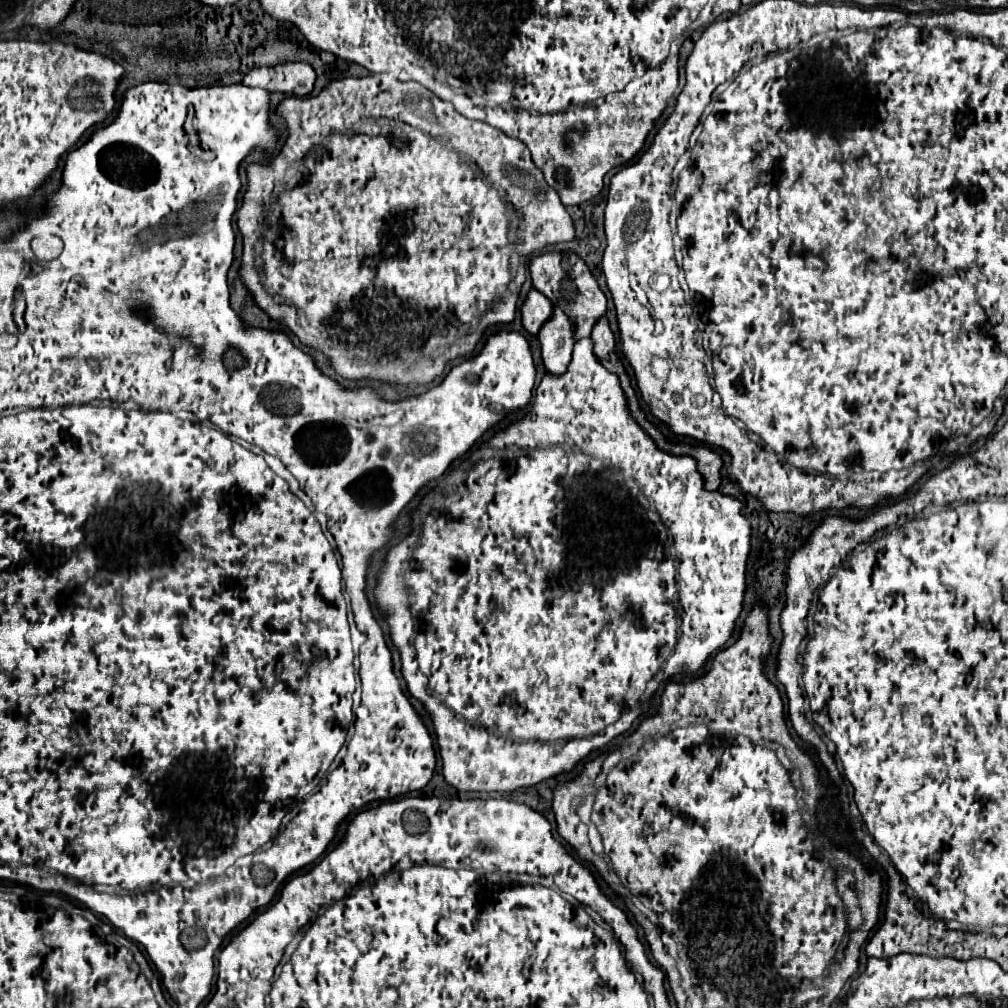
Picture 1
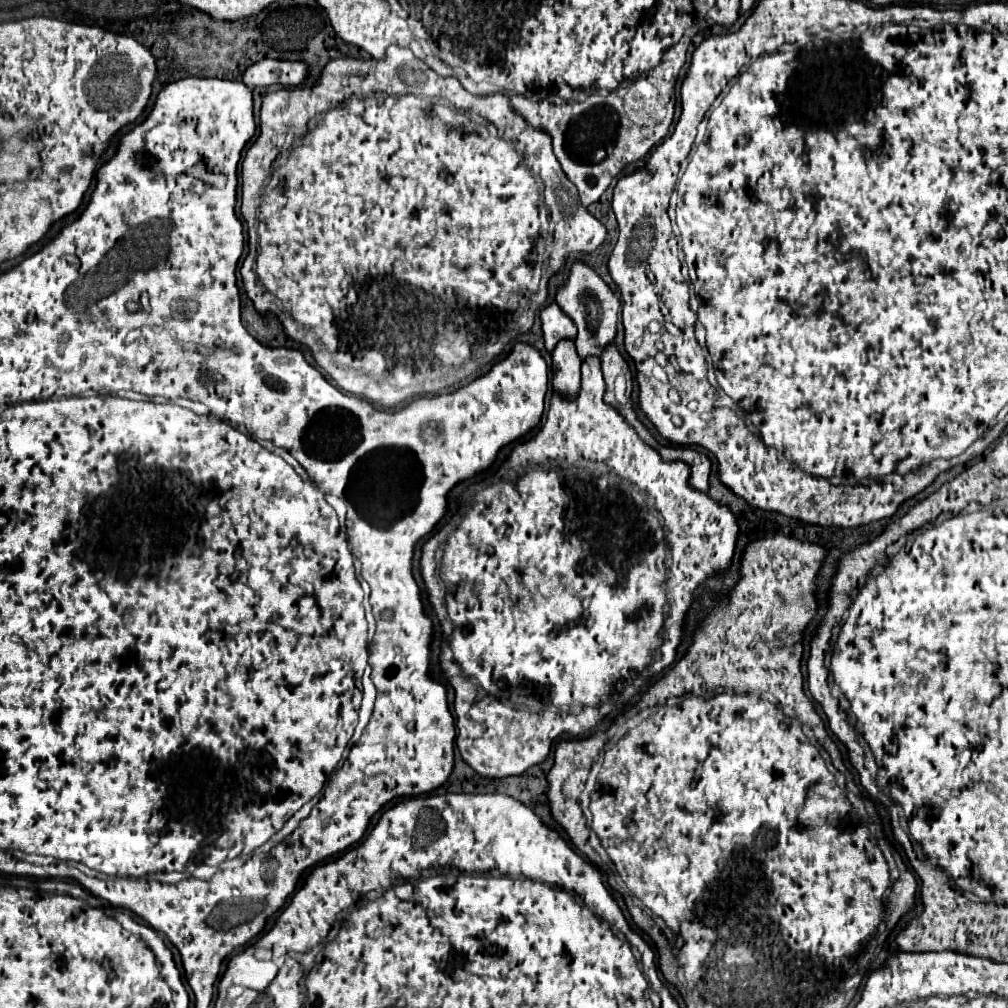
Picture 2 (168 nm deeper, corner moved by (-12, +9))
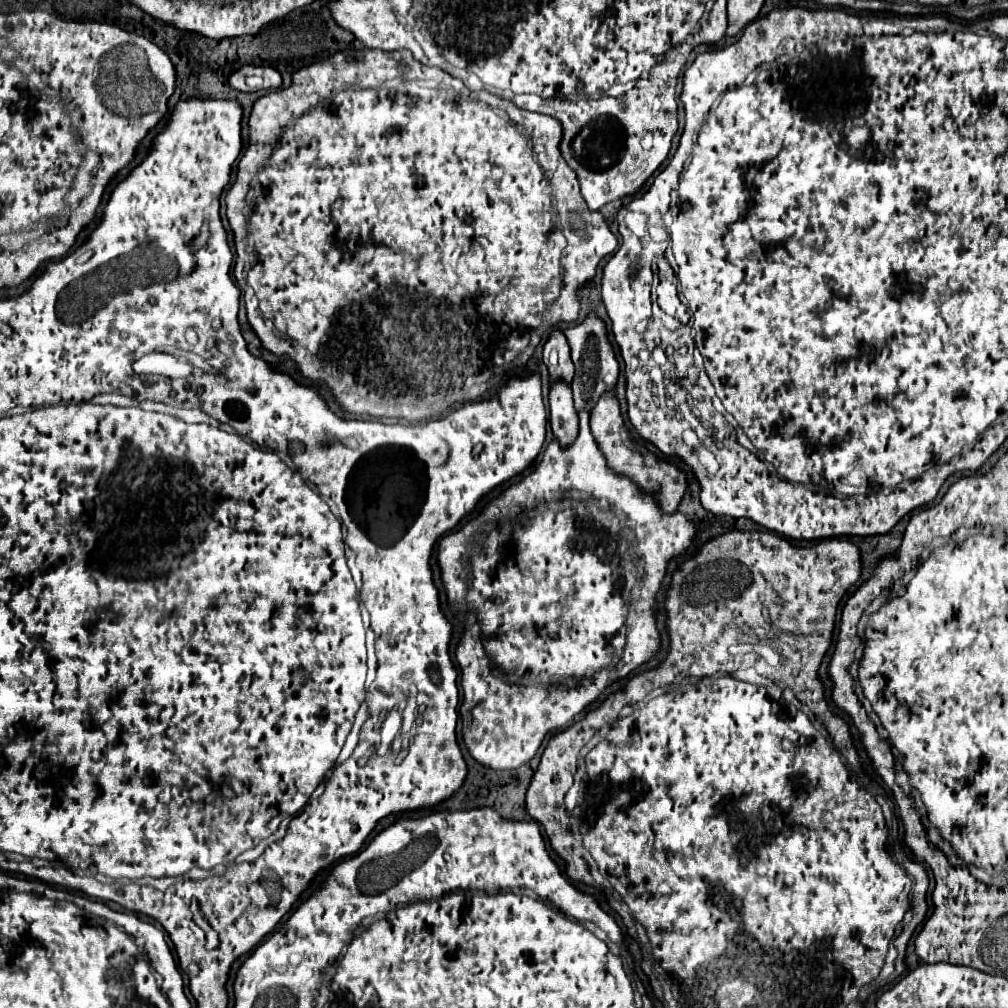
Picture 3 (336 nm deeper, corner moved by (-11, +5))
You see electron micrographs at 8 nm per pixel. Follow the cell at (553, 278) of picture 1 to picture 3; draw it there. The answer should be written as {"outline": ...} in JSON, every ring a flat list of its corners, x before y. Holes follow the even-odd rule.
{"outline":[[589,314,581,324,565,330,569,348,571,348,571,358,575,364,575,378,571,384,573,390,573,404,575,410,593,410,595,402,599,400,601,394,611,392,617,384,617,376,619,376,619,364,615,360,613,348,607,340,607,330,603,320,597,314]]}

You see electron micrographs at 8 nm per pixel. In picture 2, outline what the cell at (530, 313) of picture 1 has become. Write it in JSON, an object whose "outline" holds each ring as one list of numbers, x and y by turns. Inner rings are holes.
{"outline":[[550,302,546,308,542,308,540,320,548,352,552,352,556,342,562,338,576,338,576,324,560,310,560,306,556,306,556,302]]}

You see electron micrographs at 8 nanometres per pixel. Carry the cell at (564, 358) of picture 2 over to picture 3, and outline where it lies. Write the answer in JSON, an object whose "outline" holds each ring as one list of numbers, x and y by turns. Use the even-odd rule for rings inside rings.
{"outline":[[557,382,549,392,551,404,551,428,555,438,563,446,571,446,575,434,579,434,579,418,573,408,573,394,565,382]]}

